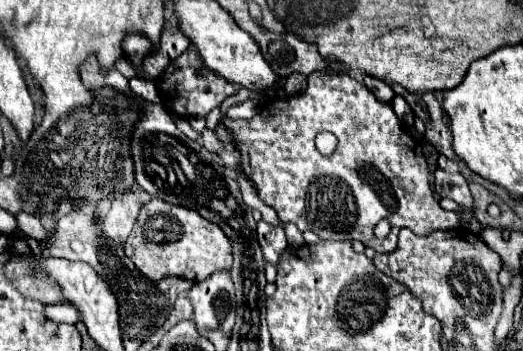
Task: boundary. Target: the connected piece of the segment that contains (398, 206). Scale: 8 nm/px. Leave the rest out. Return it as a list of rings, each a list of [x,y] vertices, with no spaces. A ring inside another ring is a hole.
[[[310,73],[302,93],[262,103],[260,113],[252,119],[224,117],[222,125],[232,135],[240,151],[240,169],[256,187],[258,197],[278,213],[282,223],[294,223],[300,231],[312,231],[322,239],[358,239],[376,253],[390,253],[396,249],[398,231],[402,227],[420,235],[458,227],[458,213],[444,211],[434,199],[430,167],[420,141],[406,131],[390,103],[378,101],[364,83],[346,73]],[[320,131],[330,131],[338,137],[338,147],[328,157],[320,155],[314,145],[314,137]],[[380,219],[388,219],[392,227],[384,239],[374,237],[374,225]]]

